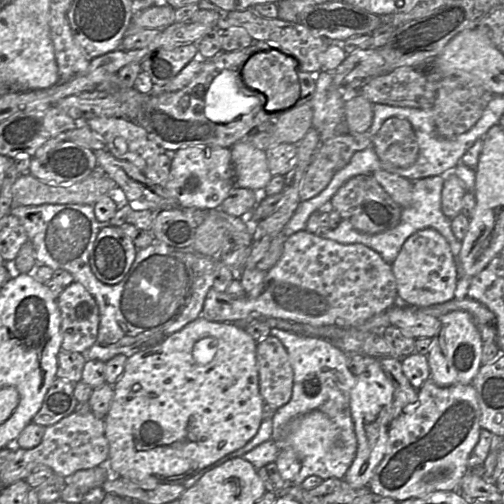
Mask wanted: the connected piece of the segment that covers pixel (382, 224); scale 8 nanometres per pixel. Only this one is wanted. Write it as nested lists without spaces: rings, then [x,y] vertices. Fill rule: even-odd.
[[[357,175],[349,179],[334,194],[329,202],[329,211],[337,211],[342,219],[348,220],[358,231],[377,234],[398,225],[402,207],[382,188],[372,175]]]

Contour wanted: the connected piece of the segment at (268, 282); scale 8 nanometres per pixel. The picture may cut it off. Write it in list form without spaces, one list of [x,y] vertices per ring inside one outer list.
[[[306,230],[286,238],[277,263],[266,272],[257,297],[232,297],[211,288],[201,316],[213,322],[273,319],[312,326],[358,326],[398,302],[390,263],[374,249],[360,243],[342,244]]]

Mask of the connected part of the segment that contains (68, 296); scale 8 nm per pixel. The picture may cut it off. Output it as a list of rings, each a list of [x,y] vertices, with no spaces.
[[[76,281],[56,299],[61,314],[61,349],[84,353],[96,341],[100,312],[96,300]]]

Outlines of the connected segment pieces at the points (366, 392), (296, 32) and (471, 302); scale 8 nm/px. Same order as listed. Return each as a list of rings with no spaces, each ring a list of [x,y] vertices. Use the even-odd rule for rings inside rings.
[[[369,357],[369,364],[357,377],[351,393],[350,410],[357,438],[357,452],[343,480],[355,489],[369,487],[386,454],[389,425],[393,420],[394,386],[383,371],[379,359]]]
[[[252,9],[221,12],[217,23],[217,29],[225,30],[233,26],[243,27],[251,35],[254,41],[264,41],[271,48],[278,49],[293,57],[297,61],[299,69],[312,74],[317,74],[322,70],[319,63],[319,56],[331,43],[330,41],[313,34],[300,22],[289,22],[278,18],[265,18],[258,15]]]
[[[469,296],[464,298],[454,297],[447,302],[422,309],[437,318],[455,310],[466,311],[471,315],[478,328],[483,343],[485,341],[495,341],[497,343],[497,319],[495,314],[484,304]]]

